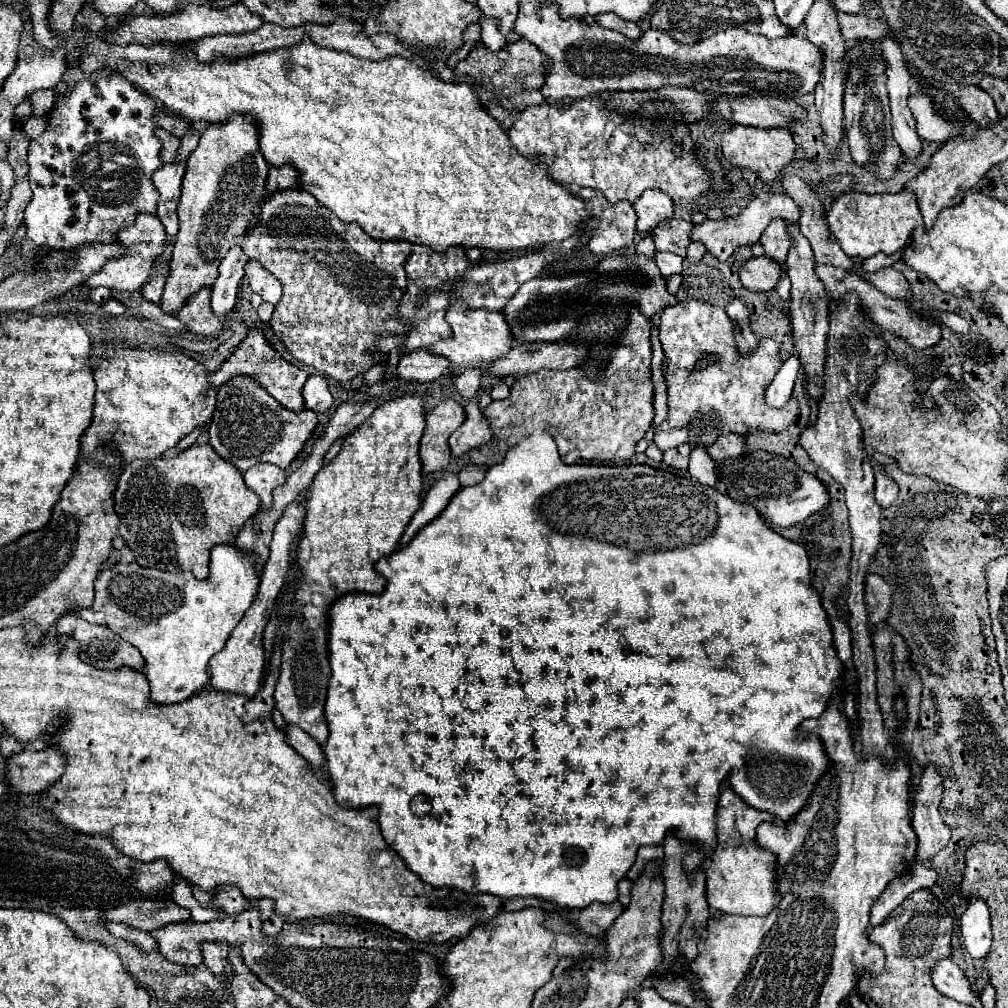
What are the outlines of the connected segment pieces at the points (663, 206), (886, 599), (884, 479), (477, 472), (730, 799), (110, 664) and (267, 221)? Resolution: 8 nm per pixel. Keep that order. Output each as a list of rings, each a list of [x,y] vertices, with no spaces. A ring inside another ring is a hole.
[[[646,190],[646,194],[642,194],[642,198],[638,198],[638,202],[634,202],[634,210],[638,216],[636,228],[640,232],[648,232],[650,228],[656,228],[664,220],[674,218],[672,200],[660,190]]]
[[[878,574],[866,576],[866,608],[868,608],[868,620],[872,624],[880,624],[890,616],[892,588]]]
[[[876,474],[876,502],[880,508],[888,508],[898,496],[898,484],[886,474]]]
[[[466,464],[460,472],[458,472],[458,478],[460,478],[460,484],[462,486],[472,486],[476,482],[480,482],[486,474],[486,468],[484,466],[476,466],[476,464]]]
[[[726,782],[720,794],[720,810],[716,822],[716,848],[706,868],[706,900],[710,908],[740,916],[766,916],[776,904],[776,858],[754,844],[760,822],[772,820],[770,812],[748,806]]]
[[[70,612],[70,614],[64,614],[62,618],[58,618],[56,634],[68,634],[68,636],[76,638],[78,644],[80,644],[80,658],[86,664],[92,664],[96,668],[114,670],[114,668],[118,668],[122,664],[126,664],[126,666],[130,666],[134,670],[140,670],[140,672],[144,672],[144,668],[146,668],[146,662],[144,662],[144,658],[142,658],[138,648],[134,648],[130,642],[122,640],[108,626],[104,626],[104,624],[90,624],[90,622],[82,620],[80,614],[76,614],[76,612]]]
[[[298,188],[270,194],[262,204],[256,226],[244,236],[242,252],[250,260],[260,262],[284,286],[284,296],[270,318],[270,326],[296,360],[316,368],[324,376],[344,382],[366,372],[374,364],[374,358],[368,358],[368,350],[374,350],[376,334],[402,334],[402,324],[396,320],[396,306],[406,288],[406,272],[402,264],[410,256],[410,242],[374,240],[356,222],[340,222],[338,216],[320,206],[310,192]]]

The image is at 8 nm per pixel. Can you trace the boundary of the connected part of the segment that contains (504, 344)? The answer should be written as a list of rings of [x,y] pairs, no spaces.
[[[464,302],[452,304],[448,310],[448,324],[454,330],[452,342],[438,342],[436,346],[428,348],[434,354],[440,354],[448,358],[450,362],[464,366],[464,368],[478,368],[480,364],[492,364],[498,358],[504,358],[514,340],[514,334],[510,332],[510,326],[506,322],[506,316],[502,312],[488,312],[488,310],[468,310]]]

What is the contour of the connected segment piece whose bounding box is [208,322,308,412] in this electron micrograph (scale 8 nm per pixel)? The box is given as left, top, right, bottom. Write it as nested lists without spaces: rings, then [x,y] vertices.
[[[254,322],[254,324],[248,324],[248,334],[246,338],[234,348],[234,352],[230,354],[230,358],[226,362],[220,364],[218,370],[210,372],[208,374],[208,380],[210,384],[214,384],[216,388],[220,388],[222,384],[226,384],[228,380],[236,378],[236,376],[248,376],[252,380],[258,380],[262,388],[266,388],[266,392],[276,398],[284,408],[288,410],[294,410],[294,412],[300,412],[304,410],[304,398],[302,398],[302,386],[304,382],[308,380],[308,372],[296,368],[294,364],[286,362],[278,350],[268,342],[266,338],[266,332],[264,332],[264,326]]]

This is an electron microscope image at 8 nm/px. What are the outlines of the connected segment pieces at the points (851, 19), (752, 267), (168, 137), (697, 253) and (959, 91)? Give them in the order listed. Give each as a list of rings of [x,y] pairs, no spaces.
[[[836,12],[836,14],[844,40],[854,40],[854,38],[878,40],[882,38],[882,34],[892,34],[886,22],[870,20],[864,14],[846,14],[846,12]]]
[[[752,256],[740,266],[740,282],[750,292],[772,290],[778,278],[784,274],[784,268],[778,266],[768,256]]]
[[[158,130],[158,136],[162,138],[162,162],[176,162],[176,154],[180,148],[180,138],[166,130]]]
[[[692,242],[692,244],[688,246],[688,256],[686,256],[686,260],[688,260],[688,262],[700,262],[704,254],[706,254],[706,248],[704,248],[700,242]]]
[[[950,86],[950,94],[970,110],[970,118],[976,118],[980,128],[988,128],[990,124],[1000,120],[1000,112],[994,106],[994,100],[988,92],[978,86]]]

